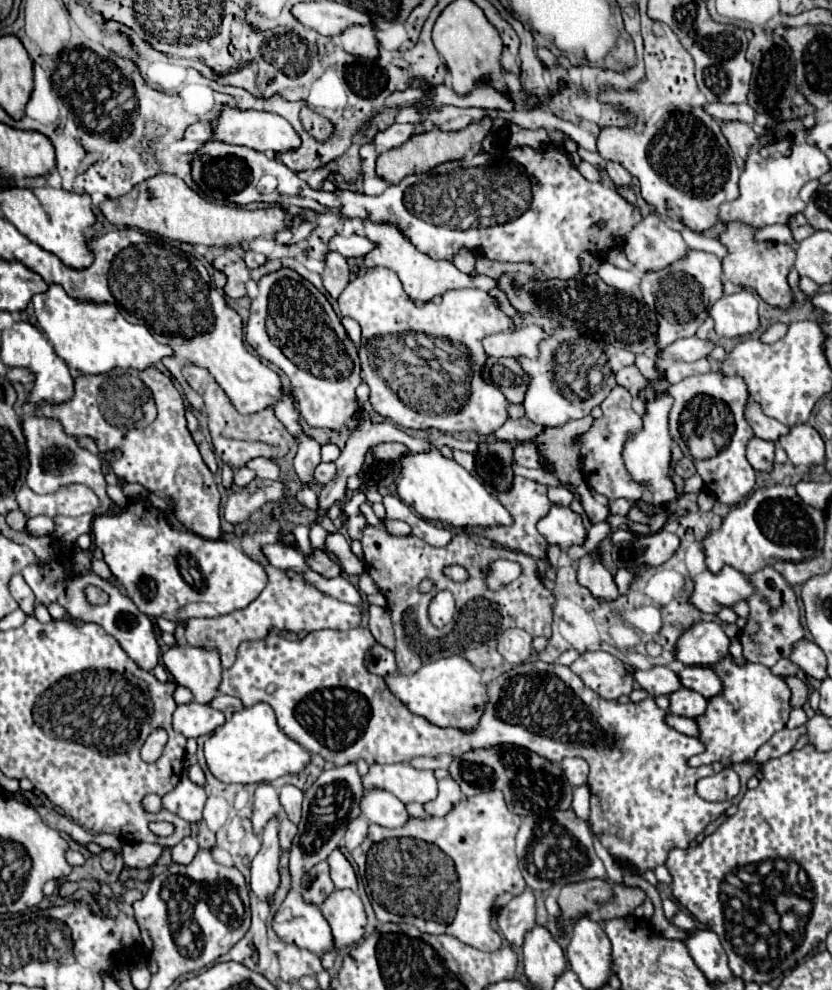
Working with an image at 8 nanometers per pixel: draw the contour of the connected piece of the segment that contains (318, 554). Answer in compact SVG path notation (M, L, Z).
M314 549L314 555L312 557L306 557L308 565L318 571L320 575L324 577L340 577L342 571L340 571L340 565L326 553L326 551L320 551L320 549Z

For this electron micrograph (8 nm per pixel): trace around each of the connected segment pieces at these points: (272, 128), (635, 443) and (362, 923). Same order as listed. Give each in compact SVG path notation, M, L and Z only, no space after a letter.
M224 107L218 121L214 121L214 129L216 129L218 141L250 147L260 153L266 153L266 151L288 153L288 151L296 151L302 143L300 135L294 131L294 127L284 117L274 115L274 113L264 113L264 111L240 111L234 107Z
M658 395L654 401L648 401L648 413L642 417L644 419L644 427L640 433L632 435L632 439L628 439L626 449L624 449L624 461L626 467L630 471L630 475L644 483L652 495L652 505L666 505L670 501L676 501L676 491L674 491L674 481L672 481L672 473L670 473L670 445L672 445L672 437L668 433L668 413L672 407L672 397L668 395Z
M334 891L322 905L320 911L328 921L336 949L321 957L325 970L329 971L335 962L337 952L362 939L366 927L366 913L360 897L354 891Z

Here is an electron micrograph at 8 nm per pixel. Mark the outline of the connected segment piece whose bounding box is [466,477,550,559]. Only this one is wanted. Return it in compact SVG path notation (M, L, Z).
M514 477L514 487L512 491L508 493L494 493L500 503L508 509L508 513L512 515L514 519L514 525L510 527L478 527L478 529L466 529L468 533L478 533L478 535L484 535L512 551L520 551L520 553L526 553L534 559L542 559L546 557L546 551L548 551L548 543L546 539L538 533L536 529L536 523L548 513L550 509L550 501L548 501L547 495L548 487L536 483L536 481L530 481L526 477Z

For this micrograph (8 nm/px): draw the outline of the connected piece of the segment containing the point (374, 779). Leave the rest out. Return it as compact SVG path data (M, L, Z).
M374 763L370 765L370 771L362 777L362 785L366 791L370 791L372 787L376 789L384 789L390 791L392 795L396 795L402 803L428 803L436 797L436 779L432 771L418 771L410 765L380 765Z

